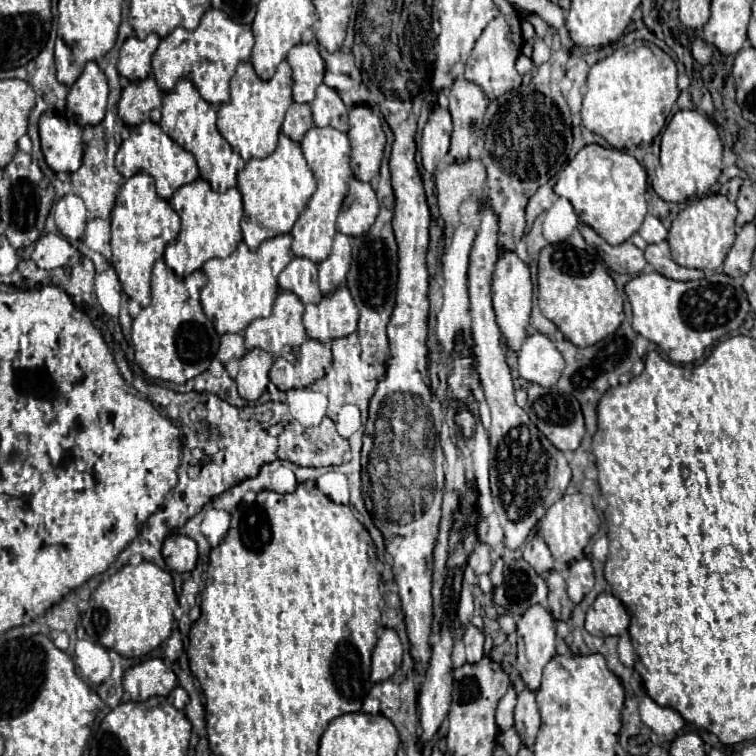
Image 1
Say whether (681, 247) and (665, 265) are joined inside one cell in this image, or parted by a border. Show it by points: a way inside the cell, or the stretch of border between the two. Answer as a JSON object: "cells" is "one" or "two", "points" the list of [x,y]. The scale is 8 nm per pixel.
{"cells":"two","points":[[667,240],[671,249],[672,259],[676,263],[678,263],[678,265],[690,268],[691,270],[701,269],[707,272]]}

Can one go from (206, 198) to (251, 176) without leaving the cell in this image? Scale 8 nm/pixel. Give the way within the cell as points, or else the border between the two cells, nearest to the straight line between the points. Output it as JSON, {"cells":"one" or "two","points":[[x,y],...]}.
{"cells":"two","points":[[237,187],[238,191],[240,191],[240,195],[242,196],[244,208],[244,218],[241,222],[243,240]]}

